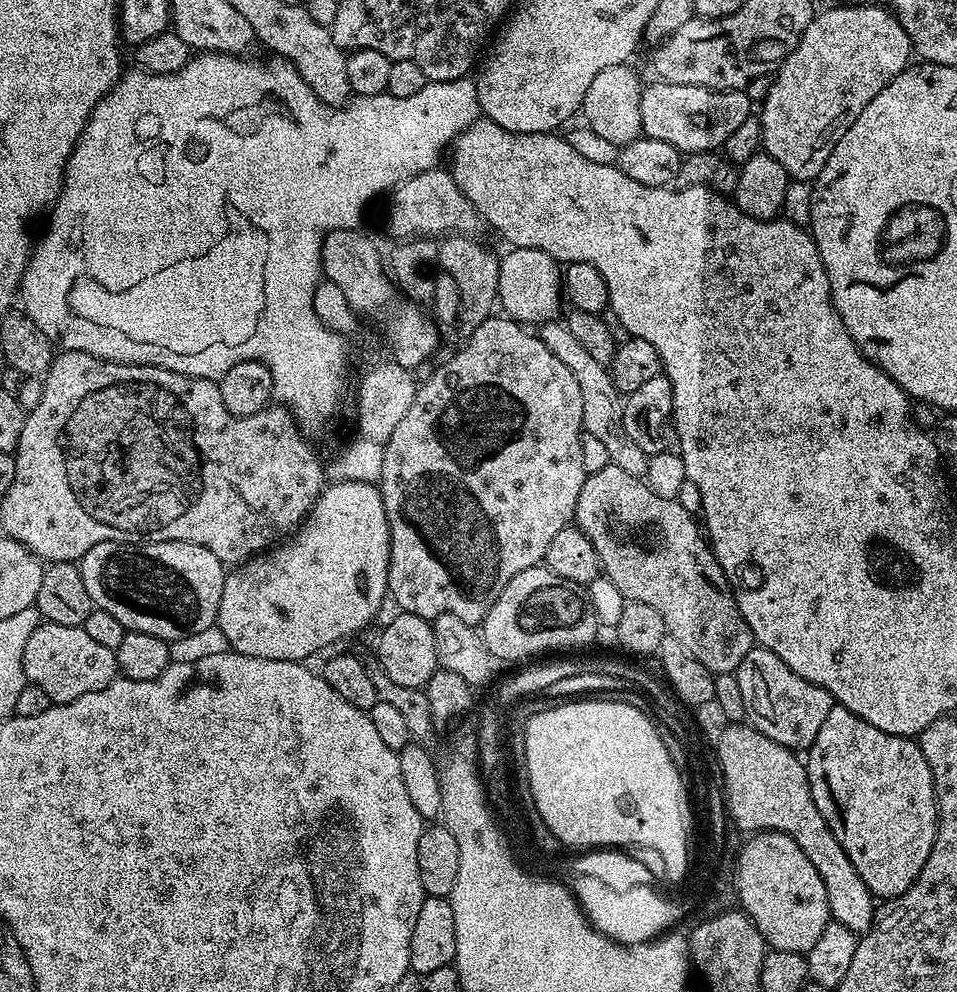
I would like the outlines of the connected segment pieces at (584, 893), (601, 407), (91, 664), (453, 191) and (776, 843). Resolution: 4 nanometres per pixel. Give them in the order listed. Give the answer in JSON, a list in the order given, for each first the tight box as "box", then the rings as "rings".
[{"box":[570,876,680,944],"rings":[[[576,876],[573,881],[570,891],[588,917],[588,923],[618,944],[644,944],[647,940],[655,940],[680,920],[677,907],[673,907],[664,894],[656,893],[655,887],[615,891],[597,878]]]},{"box":[538,319,648,477],"rings":[[[559,319],[549,320],[548,323],[539,325],[538,335],[542,342],[546,342],[546,346],[550,346],[550,354],[557,356],[578,381],[578,391],[582,394],[582,418],[585,433],[598,438],[606,445],[606,451],[610,453],[611,464],[622,466],[626,474],[643,477],[647,470],[648,456],[637,446],[634,438],[626,434],[622,393],[614,386],[611,371],[605,365],[598,363],[586,351],[586,346],[582,346],[582,342],[578,342],[578,338],[570,334],[567,323]]]},{"box":[22,622,117,704],"rings":[[[42,622],[30,634],[26,642],[26,654],[22,666],[28,683],[38,686],[53,704],[65,704],[82,698],[82,694],[94,694],[117,679],[116,653],[113,649],[94,642],[84,627],[58,626]]]},{"box":[388,166,482,238],"rings":[[[437,166],[402,180],[390,193],[388,228],[396,238],[443,238],[449,234],[476,234],[482,219],[470,198],[458,190],[451,171]]]},{"box":[736,832,830,954],"rings":[[[757,832],[749,835],[736,860],[736,896],[744,915],[750,917],[754,926],[762,934],[765,945],[778,952],[799,952],[807,954],[821,937],[830,922],[826,886],[818,878],[818,870],[810,863],[810,858],[802,854],[798,842],[781,832]]]}]

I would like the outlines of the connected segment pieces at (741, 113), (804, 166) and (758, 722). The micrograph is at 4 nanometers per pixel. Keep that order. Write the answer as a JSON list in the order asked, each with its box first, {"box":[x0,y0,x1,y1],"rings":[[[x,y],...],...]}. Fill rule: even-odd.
[{"box":[642,82,754,154],"rings":[[[655,82],[645,87],[642,91],[642,133],[650,138],[659,138],[661,142],[670,142],[670,146],[674,146],[682,154],[691,154],[693,152],[714,152],[723,149],[726,138],[730,138],[730,134],[734,134],[734,130],[738,130],[738,126],[742,126],[742,122],[746,122],[746,118],[753,115],[754,104],[749,100],[747,91],[733,90],[731,92],[716,92],[713,88],[703,88],[702,86],[682,86],[681,84],[666,84],[663,82]]]},{"box":[759,3,913,181],"rings":[[[879,3],[844,4],[841,8],[817,11],[796,48],[771,77],[770,90],[759,105],[763,151],[783,166],[792,180],[815,181],[854,118],[858,118],[858,114],[862,114],[862,110],[874,102],[876,95],[887,84],[894,82],[904,68],[909,67],[913,56],[912,43],[902,22],[896,13],[881,8]]]},{"box":[734,646,834,748],"rings":[[[759,646],[748,651],[734,675],[742,689],[746,717],[753,728],[787,748],[811,748],[814,738],[818,738],[818,730],[822,730],[822,722],[826,722],[826,714],[830,714],[834,707],[833,698],[826,689],[819,688],[814,682],[806,682],[806,678],[794,674],[778,654]]]}]

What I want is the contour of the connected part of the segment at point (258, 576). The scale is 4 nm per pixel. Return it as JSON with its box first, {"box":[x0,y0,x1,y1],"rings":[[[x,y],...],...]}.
{"box":[216,480,390,661],"rings":[[[340,480],[336,484],[329,483],[321,491],[320,497],[313,504],[302,523],[285,539],[275,546],[255,555],[243,564],[233,567],[224,577],[222,586],[222,602],[216,615],[216,624],[226,636],[229,649],[241,652],[254,658],[270,658],[271,660],[307,661],[307,656],[360,632],[380,612],[384,600],[388,596],[388,551],[390,550],[390,526],[386,522],[386,506],[382,502],[382,494],[375,483],[367,484],[357,480]]]}

